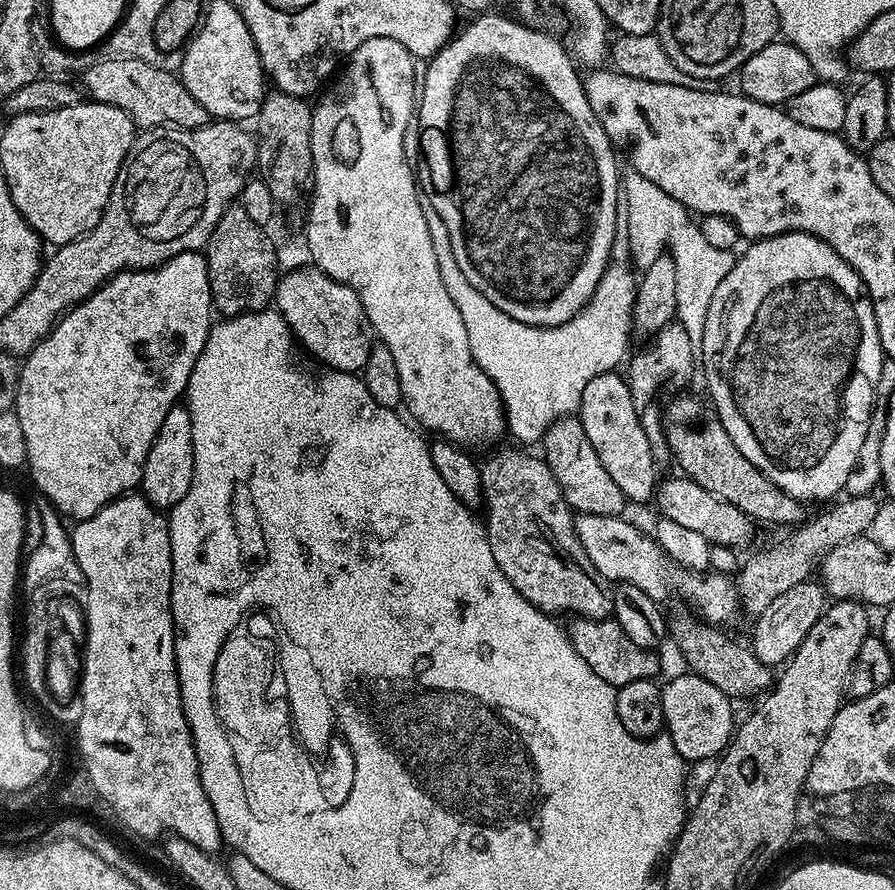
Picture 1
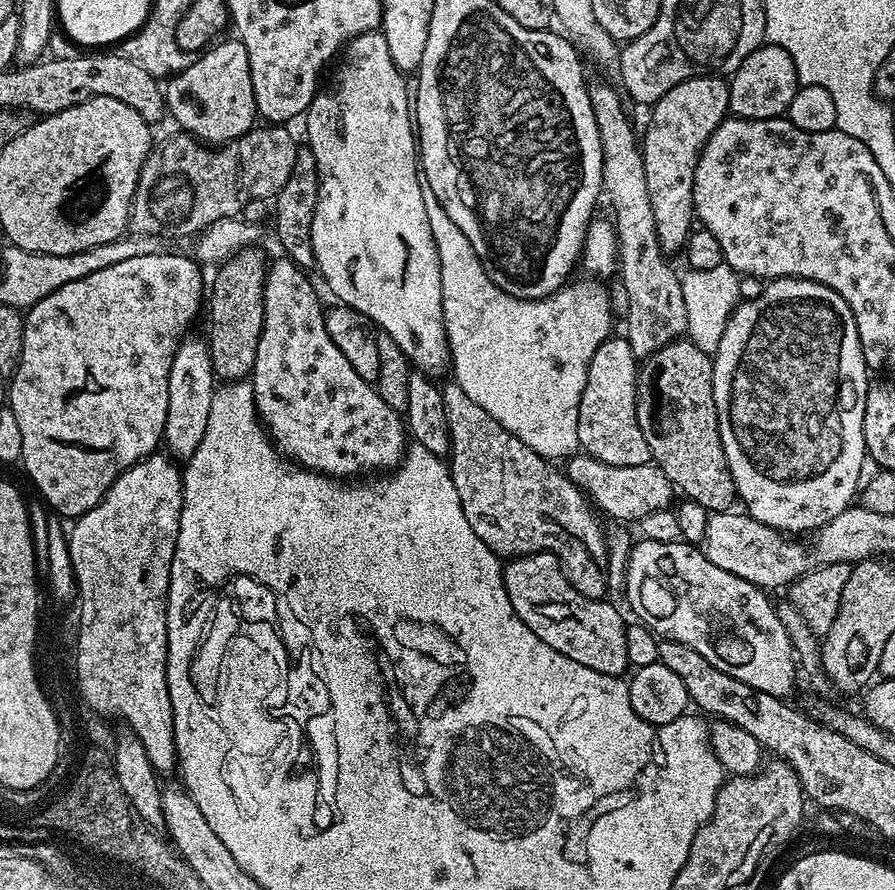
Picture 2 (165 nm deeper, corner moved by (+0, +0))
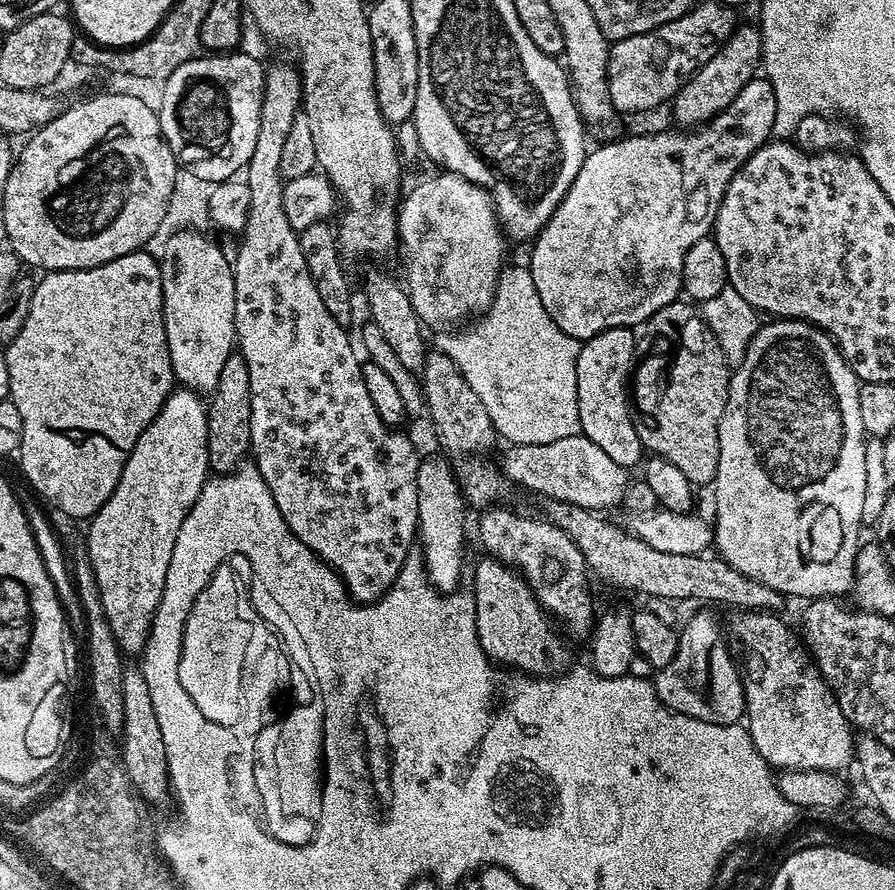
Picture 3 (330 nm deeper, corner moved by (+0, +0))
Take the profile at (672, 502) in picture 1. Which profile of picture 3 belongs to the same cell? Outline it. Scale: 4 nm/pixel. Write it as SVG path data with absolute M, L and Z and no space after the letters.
M583 434L558 438L558 442L545 444L517 443L515 447L498 456L498 467L511 483L513 480L514 483L521 484L528 492L541 492L548 500L561 500L589 510L612 508L624 499L630 483L629 469L618 466L618 462L610 462L610 457L600 447L594 446L594 442L590 442L590 438L586 438Z

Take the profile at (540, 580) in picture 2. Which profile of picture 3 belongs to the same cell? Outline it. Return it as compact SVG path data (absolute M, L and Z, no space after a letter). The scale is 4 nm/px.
M500 507L485 508L479 513L480 544L488 551L485 553L518 570L540 607L557 625L564 624L563 631L569 637L587 637L593 631L594 613L592 596L588 593L590 576L578 546L574 546L571 538L543 515L527 516L524 512Z

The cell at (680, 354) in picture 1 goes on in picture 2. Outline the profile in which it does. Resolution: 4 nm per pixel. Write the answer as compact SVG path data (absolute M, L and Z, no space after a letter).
M593 83L589 87L590 102L594 110L594 122L598 126L598 138L602 142L602 192L612 203L616 247L618 249L618 277L628 299L628 332L626 339L637 358L653 356L662 346L681 339L687 333L686 298L682 298L681 277L668 265L669 257L658 246L658 234L654 230L654 210L650 210L650 194L646 194L646 170L642 166L642 154L638 134L632 130L632 122L624 113L625 101L615 96L604 84Z

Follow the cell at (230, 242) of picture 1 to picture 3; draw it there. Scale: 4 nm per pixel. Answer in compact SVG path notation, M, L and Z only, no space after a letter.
M233 354L226 358L222 374L218 374L218 386L210 394L208 405L208 467L213 473L234 472L245 463L249 455L252 439L250 438L250 370L246 370L244 357Z

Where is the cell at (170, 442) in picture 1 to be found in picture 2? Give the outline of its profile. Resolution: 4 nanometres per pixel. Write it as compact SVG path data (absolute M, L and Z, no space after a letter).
M185 338L178 346L168 379L168 405L162 444L167 455L177 462L187 462L194 450L198 450L198 442L202 442L202 434L206 434L206 422L210 422L210 402L218 387L207 343L203 339L192 339Z

